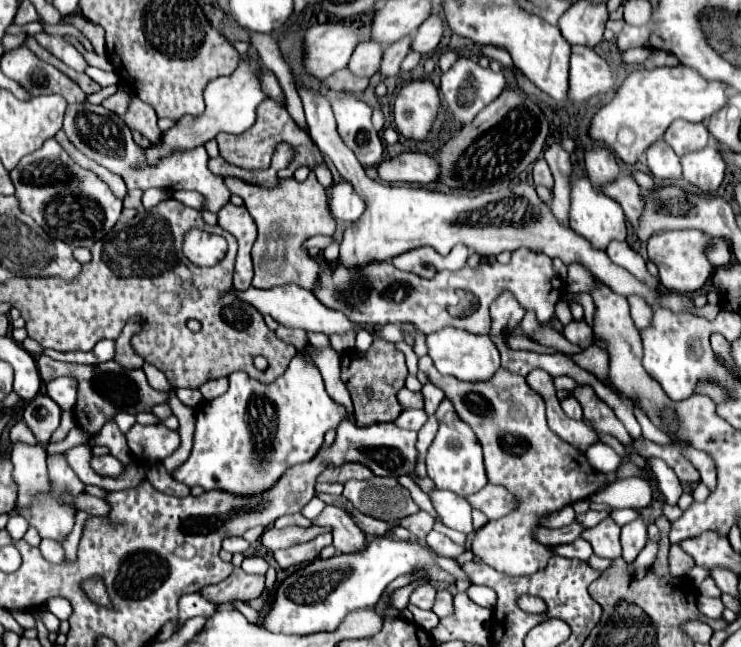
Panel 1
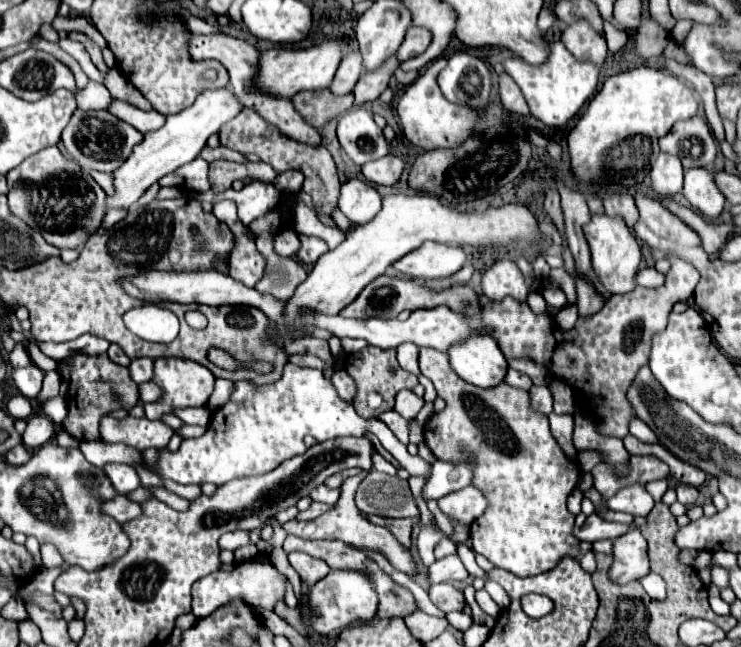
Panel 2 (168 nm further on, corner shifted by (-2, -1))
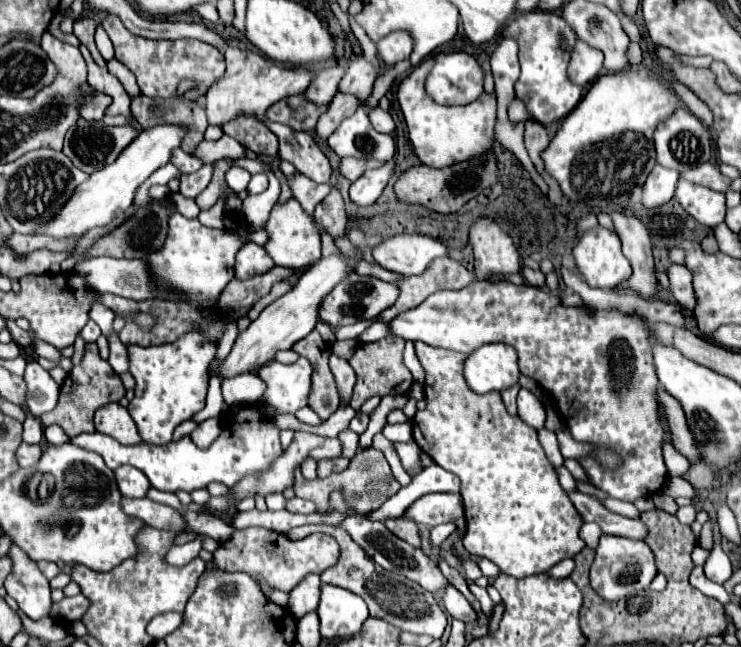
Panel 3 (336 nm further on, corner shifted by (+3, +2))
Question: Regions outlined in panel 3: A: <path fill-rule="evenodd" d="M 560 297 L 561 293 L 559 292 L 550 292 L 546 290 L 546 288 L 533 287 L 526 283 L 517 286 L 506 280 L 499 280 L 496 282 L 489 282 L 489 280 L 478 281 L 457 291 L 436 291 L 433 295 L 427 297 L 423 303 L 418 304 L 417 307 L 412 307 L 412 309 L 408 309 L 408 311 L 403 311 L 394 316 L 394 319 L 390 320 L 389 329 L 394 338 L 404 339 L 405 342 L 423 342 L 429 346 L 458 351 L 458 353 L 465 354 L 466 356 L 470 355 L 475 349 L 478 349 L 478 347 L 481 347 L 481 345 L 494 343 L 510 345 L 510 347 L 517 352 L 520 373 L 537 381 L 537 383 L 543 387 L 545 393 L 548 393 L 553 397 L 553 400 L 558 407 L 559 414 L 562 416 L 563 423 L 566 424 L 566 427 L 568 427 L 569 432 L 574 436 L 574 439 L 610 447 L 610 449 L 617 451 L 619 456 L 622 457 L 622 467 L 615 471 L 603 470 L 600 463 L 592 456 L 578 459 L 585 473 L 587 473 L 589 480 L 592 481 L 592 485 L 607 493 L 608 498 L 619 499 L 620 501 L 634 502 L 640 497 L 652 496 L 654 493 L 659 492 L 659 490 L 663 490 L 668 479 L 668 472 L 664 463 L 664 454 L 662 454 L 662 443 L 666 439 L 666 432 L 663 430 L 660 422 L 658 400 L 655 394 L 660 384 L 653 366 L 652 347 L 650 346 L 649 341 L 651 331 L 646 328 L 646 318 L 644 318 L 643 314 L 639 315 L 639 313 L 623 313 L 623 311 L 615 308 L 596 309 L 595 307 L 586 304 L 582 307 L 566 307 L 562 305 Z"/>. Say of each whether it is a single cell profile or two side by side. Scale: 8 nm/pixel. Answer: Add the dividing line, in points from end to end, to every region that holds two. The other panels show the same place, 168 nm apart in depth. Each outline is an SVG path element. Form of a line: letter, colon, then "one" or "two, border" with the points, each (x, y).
A: one

